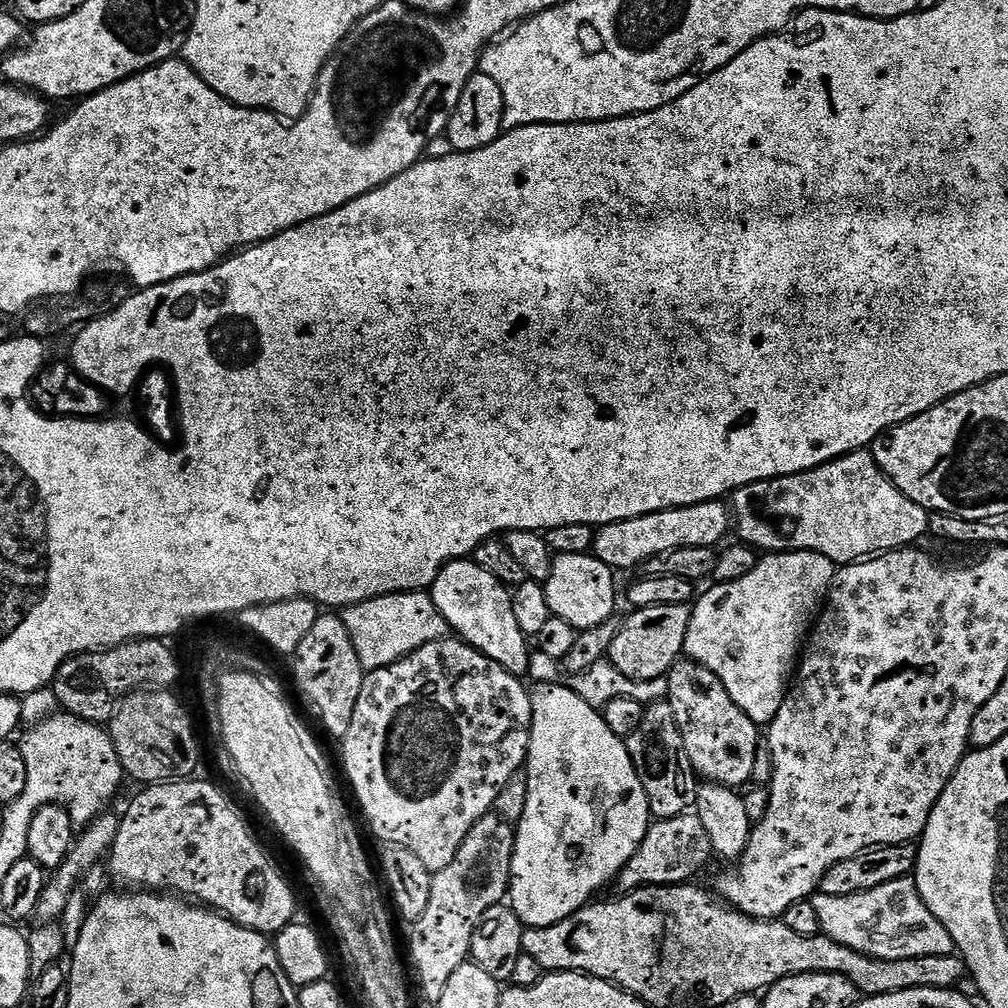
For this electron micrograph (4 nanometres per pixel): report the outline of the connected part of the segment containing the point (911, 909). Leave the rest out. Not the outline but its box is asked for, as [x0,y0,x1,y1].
[810,875,954,960]

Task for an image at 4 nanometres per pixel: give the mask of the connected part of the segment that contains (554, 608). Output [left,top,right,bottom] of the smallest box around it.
[543,552,616,630]

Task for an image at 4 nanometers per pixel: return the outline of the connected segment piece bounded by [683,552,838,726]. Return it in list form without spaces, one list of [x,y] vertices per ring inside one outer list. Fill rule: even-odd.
[[[774,552],[757,559],[750,572],[734,582],[713,583],[704,597],[695,601],[686,630],[683,655],[697,660],[706,670],[713,672],[726,686],[726,694],[758,726],[771,724],[778,714],[790,687],[794,665],[802,652],[802,641],[809,635],[825,600],[837,565],[817,552]]]

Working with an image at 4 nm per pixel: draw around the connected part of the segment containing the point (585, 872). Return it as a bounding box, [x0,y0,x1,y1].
[510,682,650,928]

